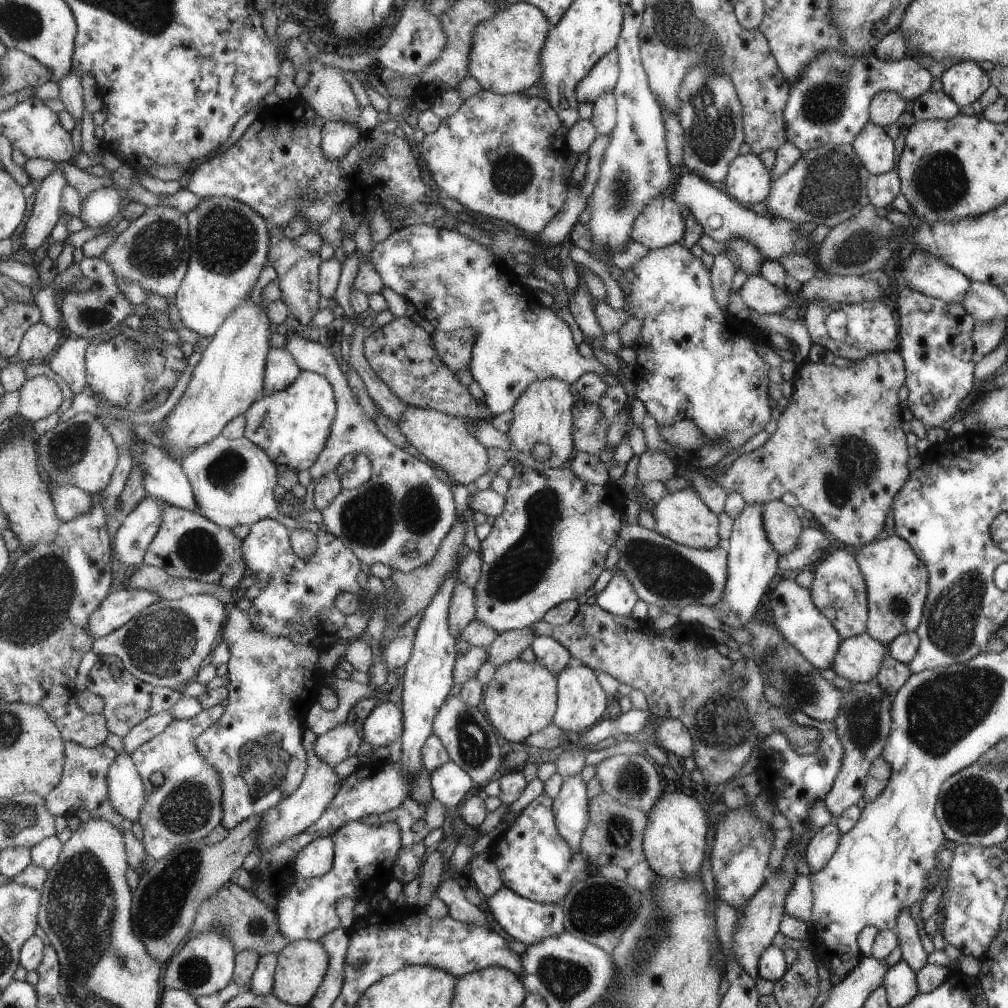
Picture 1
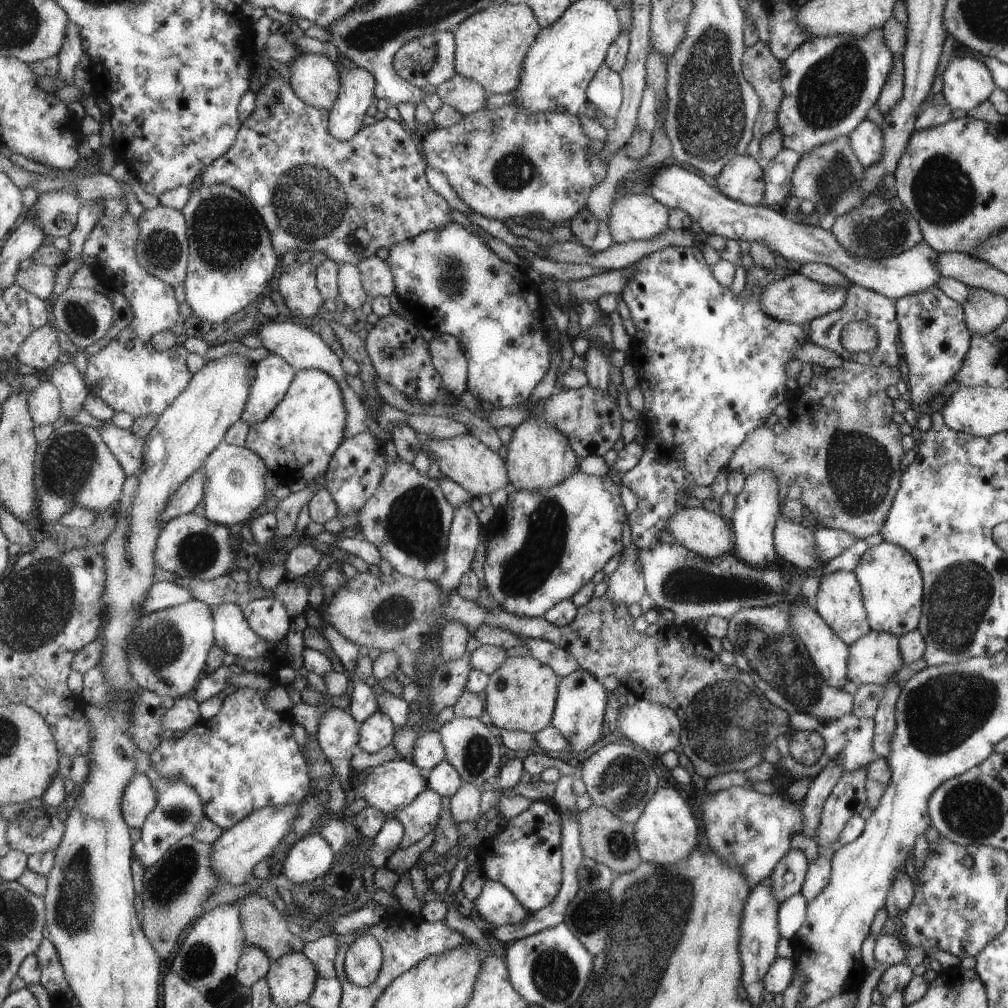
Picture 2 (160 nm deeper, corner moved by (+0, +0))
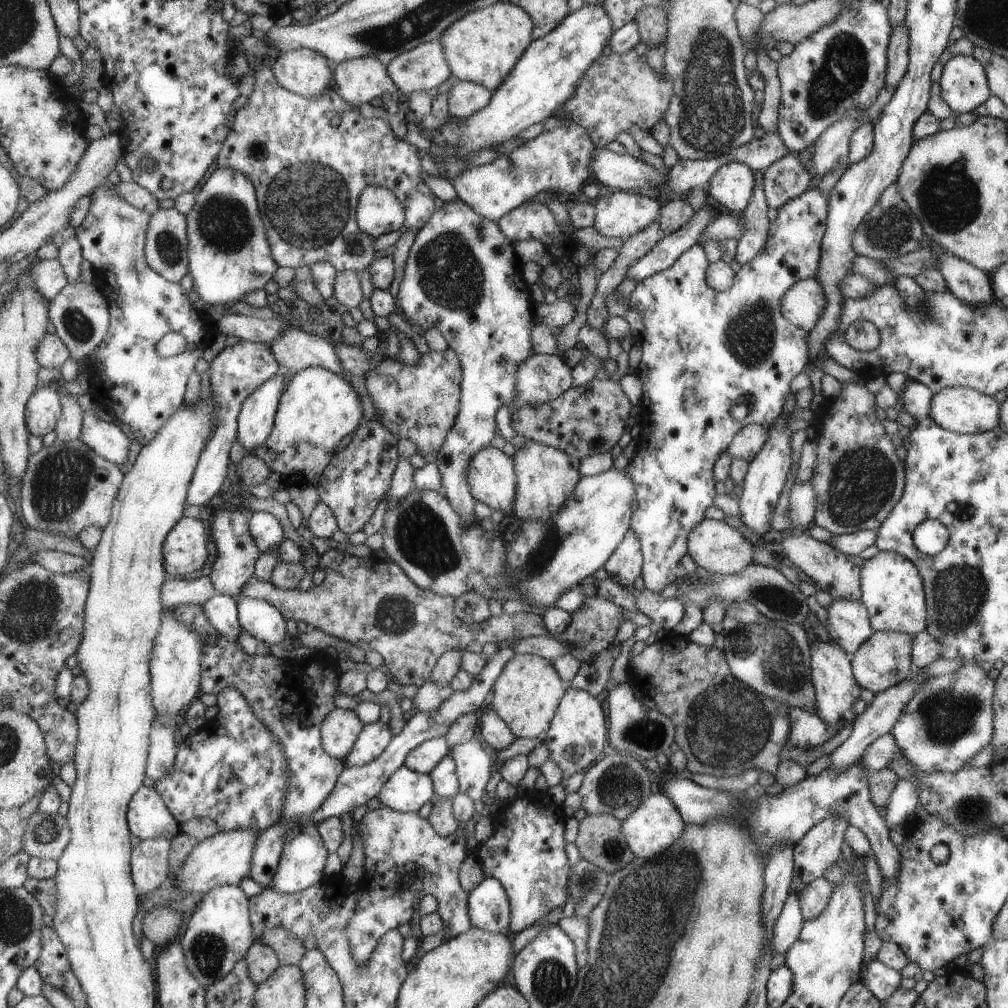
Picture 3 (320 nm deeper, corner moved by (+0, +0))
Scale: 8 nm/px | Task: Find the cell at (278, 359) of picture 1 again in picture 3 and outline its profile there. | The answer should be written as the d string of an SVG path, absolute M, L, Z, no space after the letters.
M282 368L243 402L238 419L238 438L248 452L265 444L271 436L282 396L286 391L283 384L285 370Z

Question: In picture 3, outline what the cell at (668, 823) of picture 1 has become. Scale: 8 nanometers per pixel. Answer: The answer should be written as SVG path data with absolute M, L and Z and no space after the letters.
M658 792L647 796L647 799L639 804L639 808L635 808L635 811L621 823L621 832L626 837L627 847L635 857L641 859L651 859L666 851L671 844L675 844L675 840L681 838L683 828L685 828L685 822L679 816L675 804L665 794Z

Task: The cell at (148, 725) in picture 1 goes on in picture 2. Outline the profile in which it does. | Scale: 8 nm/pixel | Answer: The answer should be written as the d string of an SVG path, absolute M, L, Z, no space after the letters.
M190 695L175 701L175 706L162 718L164 730L188 731L203 722L199 703Z

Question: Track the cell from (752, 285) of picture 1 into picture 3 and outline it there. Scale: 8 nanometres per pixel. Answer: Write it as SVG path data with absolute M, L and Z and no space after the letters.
M803 278L779 298L783 316L796 328L811 331L825 308L825 294L816 278Z

